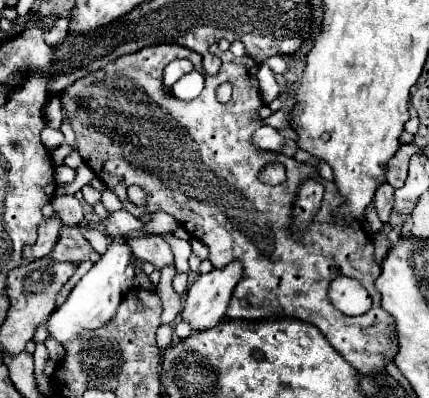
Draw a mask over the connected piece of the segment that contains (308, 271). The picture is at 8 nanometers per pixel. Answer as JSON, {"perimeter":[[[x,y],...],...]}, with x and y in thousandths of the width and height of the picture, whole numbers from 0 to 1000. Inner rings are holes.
{"perimeter":[[[364,111],[317,126],[308,136],[289,136],[242,171],[200,186],[196,196],[163,211],[140,236],[145,261],[145,296],[163,302],[172,322],[182,382],[200,417],[242,457],[252,477],[261,477],[289,523],[312,538],[354,538],[354,533],[392,533],[401,538],[420,568],[429,568],[452,598],[476,608],[490,623],[490,658],[499,673],[522,673],[531,658],[555,653],[564,663],[564,698],[545,724],[536,769],[522,789],[527,804],[643,804],[643,799],[690,799],[718,809],[755,839],[755,849],[811,905],[839,940],[881,940],[900,930],[900,915],[923,894],[923,834],[918,834],[918,799],[886,769],[886,739],[872,719],[872,704],[886,693],[886,668],[872,663],[872,613],[862,608],[858,588],[844,578],[839,563],[830,568],[793,568],[774,543],[774,528],[802,508],[793,487],[783,487],[783,467],[760,452],[760,523],[737,538],[727,568],[690,593],[681,583],[681,508],[690,508],[690,477],[709,447],[746,452],[741,432],[723,412],[695,412],[690,402],[667,397],[648,382],[597,377],[583,357],[583,342],[597,322],[611,317],[606,291],[597,276],[611,266],[606,226],[601,226],[601,161],[578,146],[550,146],[541,131],[513,131],[499,111],[490,136],[517,151],[517,176],[503,191],[485,191],[471,171],[471,141],[415,116],[415,111]],[[410,146],[434,146],[452,161],[476,196],[476,226],[452,251],[420,251],[401,231],[392,231],[378,211],[378,181],[387,161]],[[522,206],[541,211],[541,246],[527,261],[503,251],[503,221]],[[625,412],[657,412],[667,422],[667,452],[648,467],[615,462],[601,442]],[[298,467],[326,467],[340,482],[340,513],[317,518],[298,503]],[[811,693],[844,709],[858,739],[872,754],[872,774],[834,799],[811,799],[793,779],[774,769],[765,754],[765,719],[779,698]]]}

